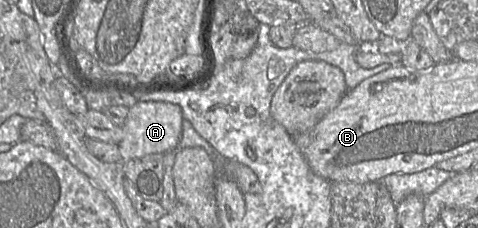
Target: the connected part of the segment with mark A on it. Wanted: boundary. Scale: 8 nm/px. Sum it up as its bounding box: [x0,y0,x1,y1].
[119,101,183,163]

